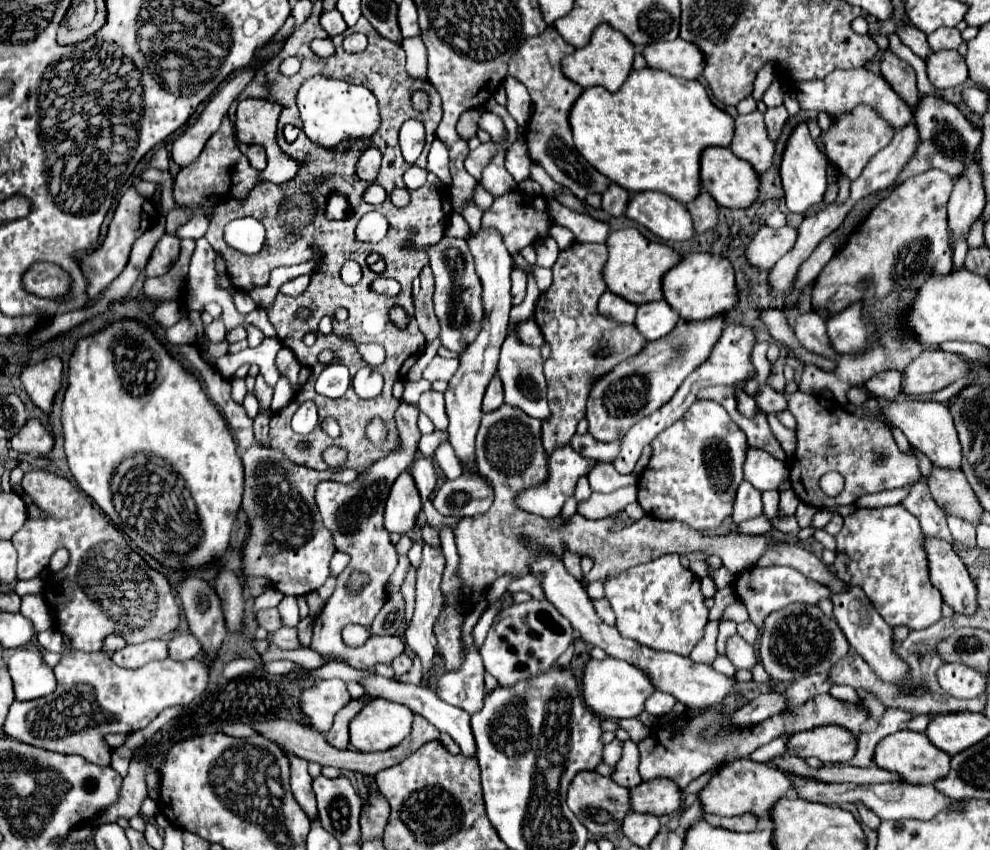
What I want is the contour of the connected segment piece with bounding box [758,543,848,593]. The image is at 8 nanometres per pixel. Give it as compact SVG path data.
M780 543L778 547L772 547L766 555L758 559L758 565L788 565L798 569L802 575L806 575L812 581L818 581L834 593L842 593L848 589L848 585L836 577L836 573L826 567L812 551L806 551L798 545Z

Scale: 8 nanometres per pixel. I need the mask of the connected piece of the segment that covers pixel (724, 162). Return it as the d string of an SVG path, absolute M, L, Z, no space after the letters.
M706 147L700 157L700 185L706 189L714 201L722 207L744 209L750 207L758 195L758 173L752 171L750 163L738 159L728 147Z

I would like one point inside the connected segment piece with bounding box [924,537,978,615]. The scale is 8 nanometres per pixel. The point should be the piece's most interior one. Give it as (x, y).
(948, 574)

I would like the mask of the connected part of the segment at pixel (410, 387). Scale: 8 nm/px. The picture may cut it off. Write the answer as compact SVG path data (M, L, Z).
M420 379L420 381L416 381L416 383L408 383L408 381L404 381L404 401L408 401L408 403L416 403L418 399L420 399L420 395L424 393L424 391L428 391L432 385L430 385L430 381L426 381L426 379Z

